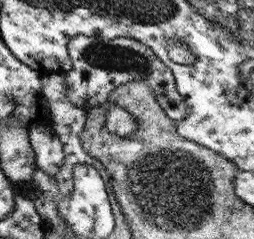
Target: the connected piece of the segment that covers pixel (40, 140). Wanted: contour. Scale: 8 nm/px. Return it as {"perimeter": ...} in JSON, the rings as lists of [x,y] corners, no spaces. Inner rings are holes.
{"perimeter":[[[37,125],[30,132],[32,148],[35,149],[36,164],[43,172],[52,176],[57,174],[65,162],[61,141],[57,138],[49,138],[45,134],[45,125]]]}

